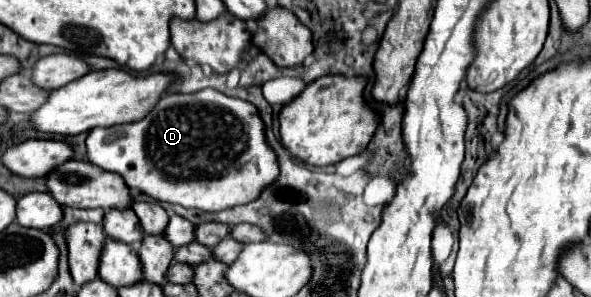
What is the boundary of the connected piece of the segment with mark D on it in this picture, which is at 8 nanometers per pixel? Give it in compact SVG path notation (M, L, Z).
M213 88L195 94L167 94L145 118L123 126L95 128L85 144L89 162L121 174L129 188L159 202L205 212L255 200L261 188L279 174L257 108Z

